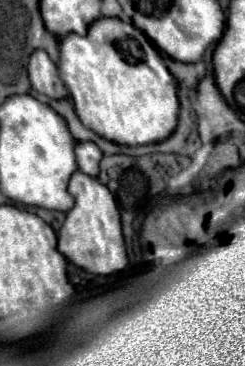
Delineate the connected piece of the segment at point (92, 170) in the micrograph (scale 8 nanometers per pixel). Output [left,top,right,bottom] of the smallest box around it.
[75,142,103,176]

